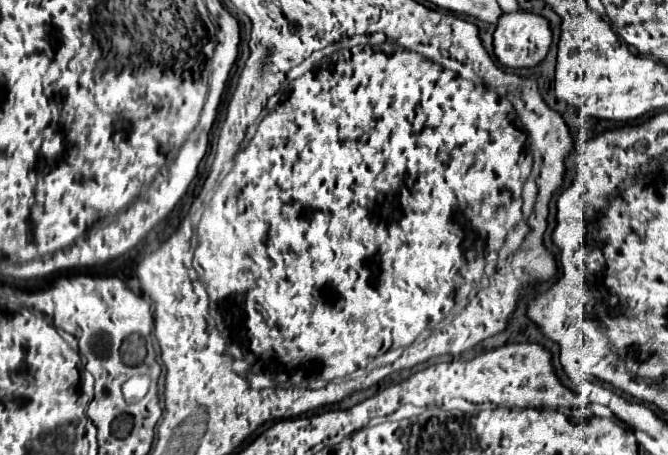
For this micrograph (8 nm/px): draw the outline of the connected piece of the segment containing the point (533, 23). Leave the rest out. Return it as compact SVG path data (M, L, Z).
M513 11L513 13L503 13L499 17L495 35L493 35L493 45L495 45L495 55L497 59L511 69L521 69L521 67L535 67L541 63L551 47L551 25L543 15L535 15L529 11Z

